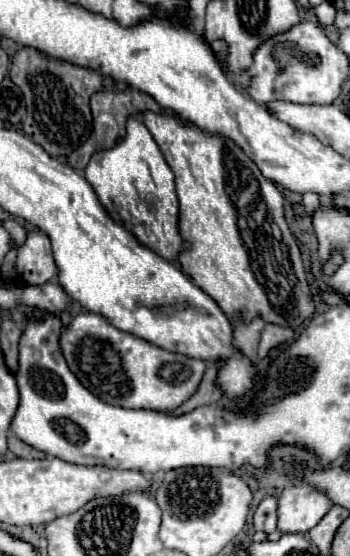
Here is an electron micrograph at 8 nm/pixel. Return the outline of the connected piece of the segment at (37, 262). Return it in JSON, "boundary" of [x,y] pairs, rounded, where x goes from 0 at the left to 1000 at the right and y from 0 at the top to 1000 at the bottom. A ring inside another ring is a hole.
{"boundary":[[[83,414],[71,439],[49,453],[49,489],[77,511],[134,511],[163,500],[146,432],[111,414]]]}

